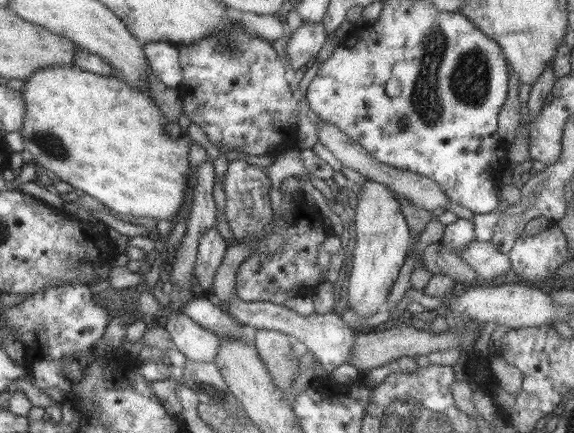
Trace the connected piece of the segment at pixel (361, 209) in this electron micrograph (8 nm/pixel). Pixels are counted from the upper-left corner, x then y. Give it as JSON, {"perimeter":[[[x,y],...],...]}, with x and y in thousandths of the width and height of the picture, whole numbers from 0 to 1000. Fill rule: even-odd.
{"perimeter":[[[641,416],[629,427],[618,480],[618,575],[613,577],[613,619],[605,647],[605,711],[622,732],[646,732],[674,695],[674,679],[706,594],[718,545],[706,501],[699,497],[692,453],[671,430]]]}

